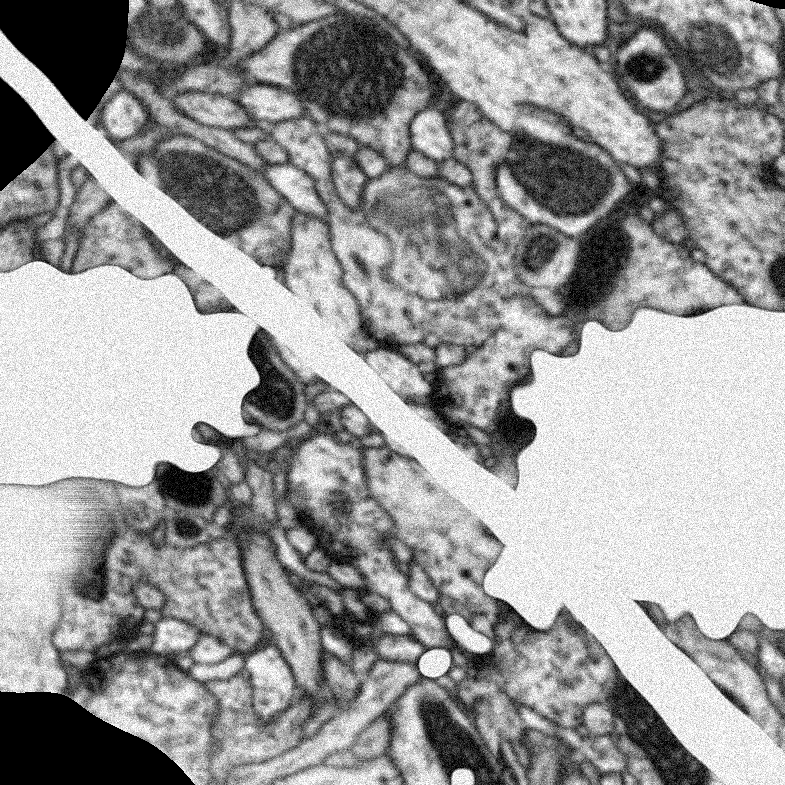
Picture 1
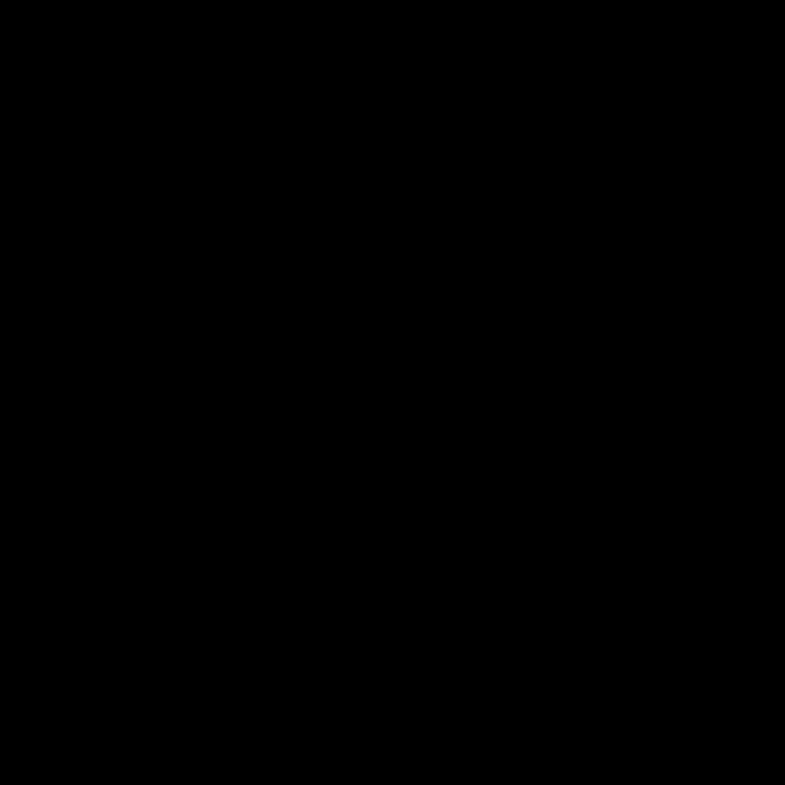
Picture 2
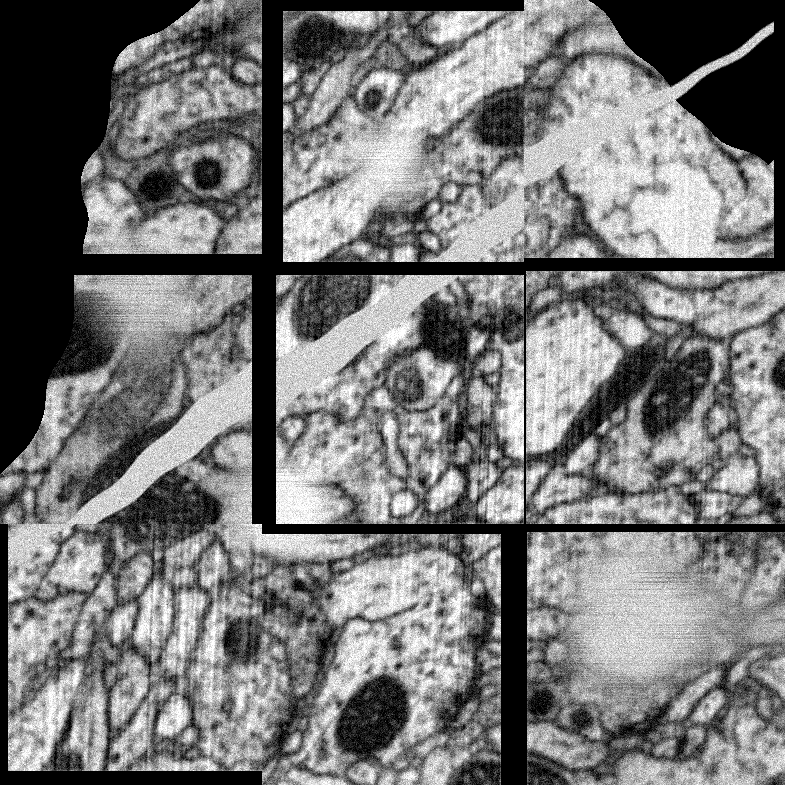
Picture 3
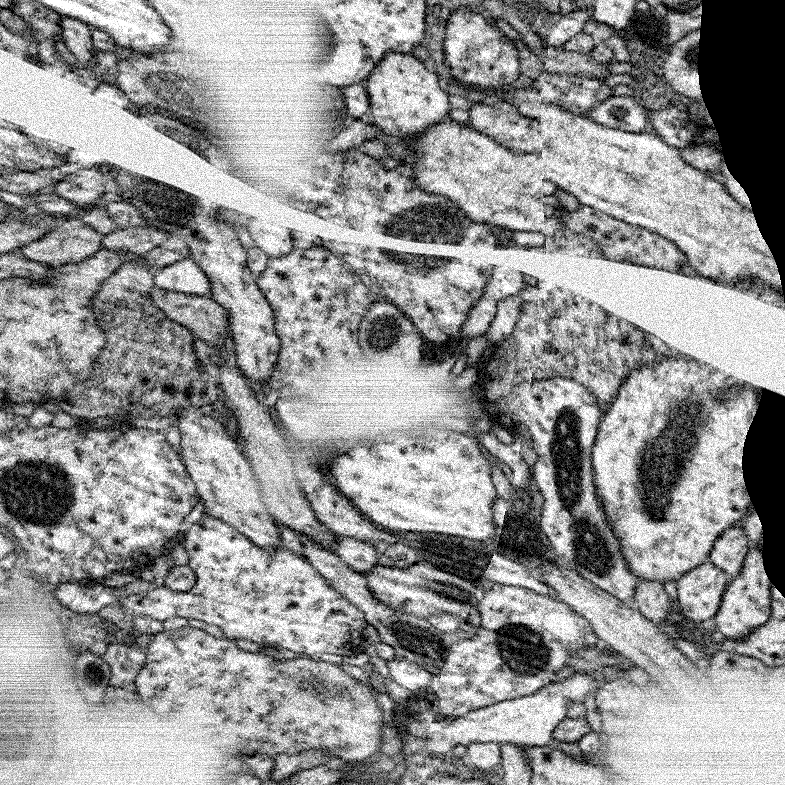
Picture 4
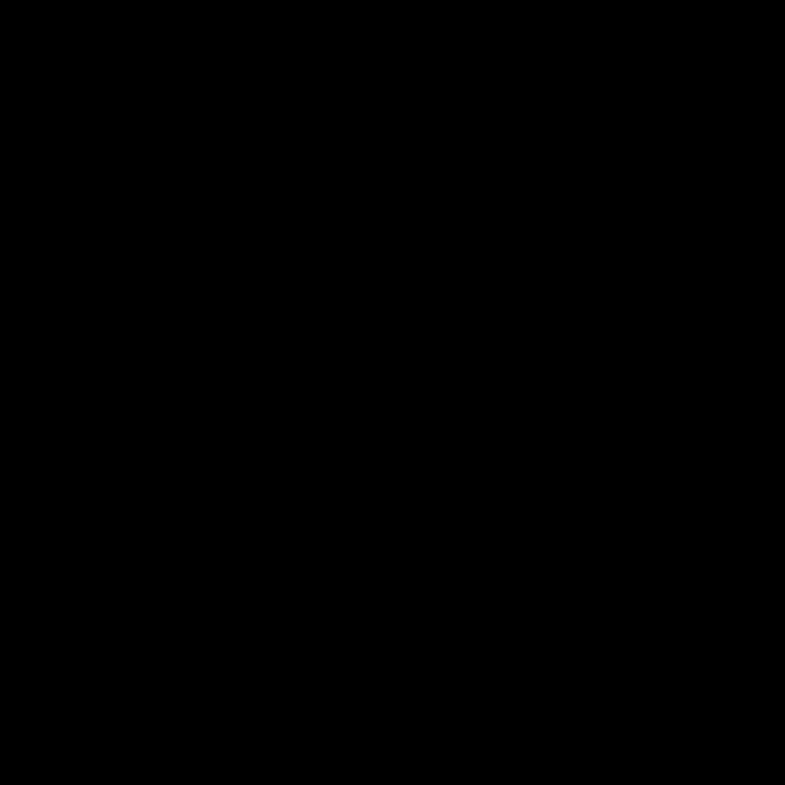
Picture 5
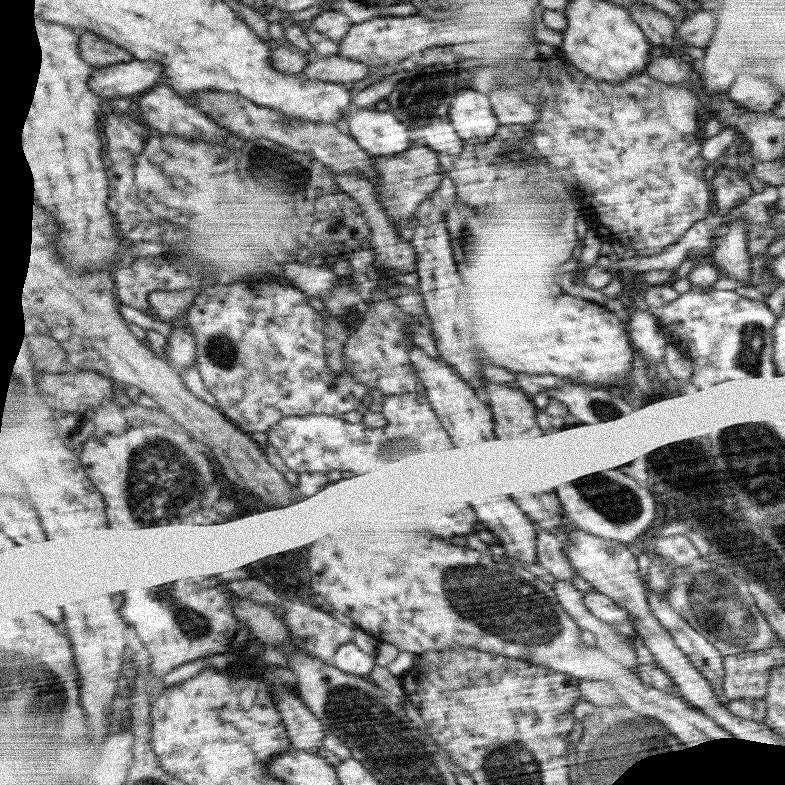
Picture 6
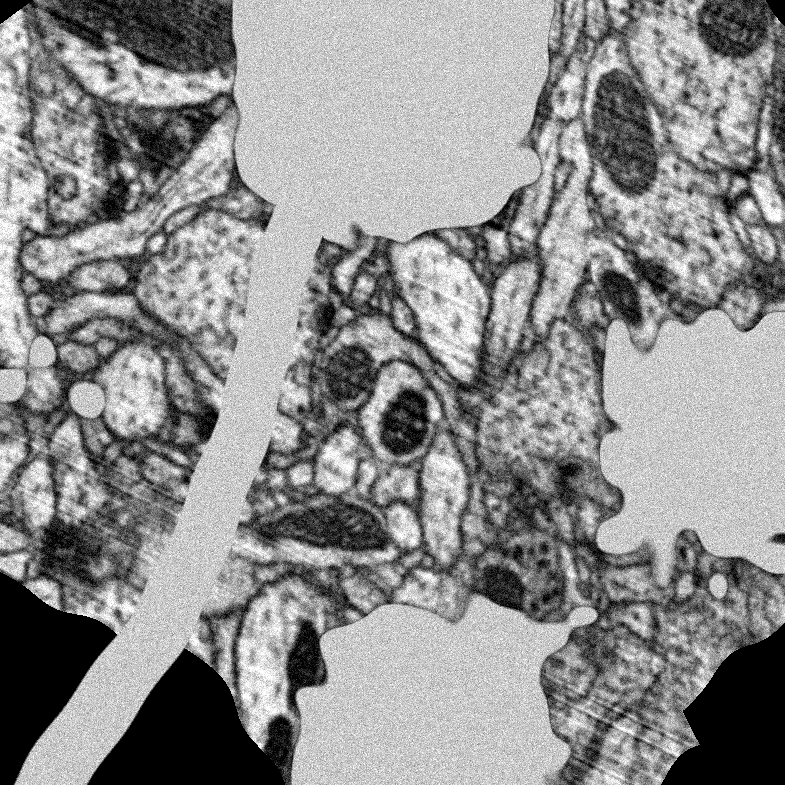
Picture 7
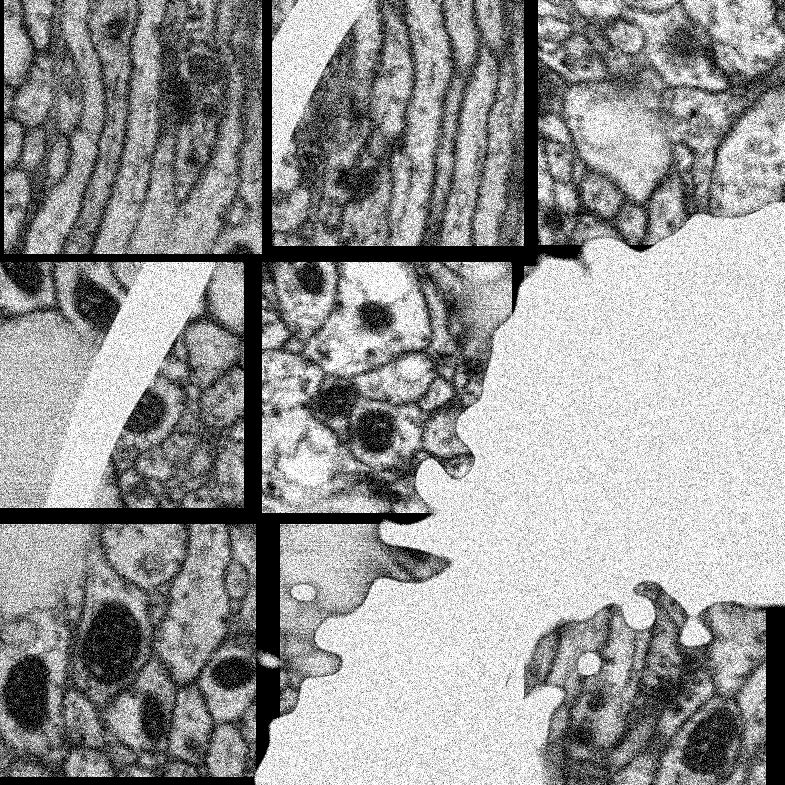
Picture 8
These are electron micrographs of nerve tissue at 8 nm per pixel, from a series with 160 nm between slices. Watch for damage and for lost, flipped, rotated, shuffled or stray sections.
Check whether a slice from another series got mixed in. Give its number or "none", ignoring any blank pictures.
8

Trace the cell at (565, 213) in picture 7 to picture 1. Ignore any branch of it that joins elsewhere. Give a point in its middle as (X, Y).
(315, 278)

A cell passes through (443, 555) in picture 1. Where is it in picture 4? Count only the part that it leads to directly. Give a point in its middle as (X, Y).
(422, 589)

